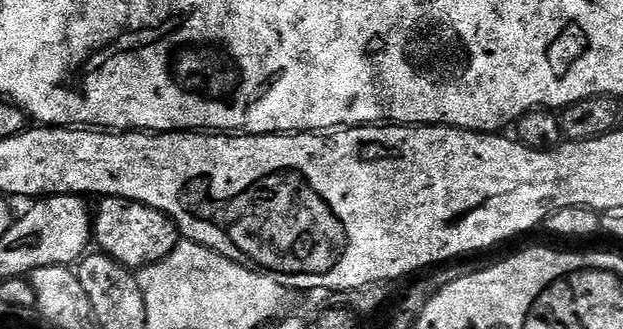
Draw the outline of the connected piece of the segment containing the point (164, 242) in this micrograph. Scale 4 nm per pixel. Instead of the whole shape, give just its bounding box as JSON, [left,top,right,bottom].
[92,197,178,271]

